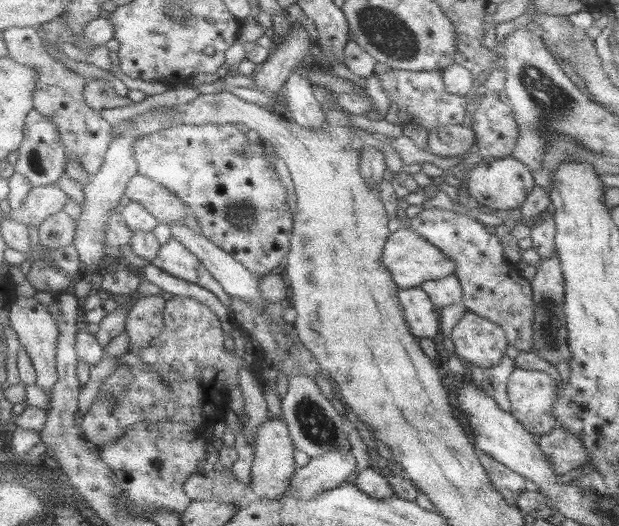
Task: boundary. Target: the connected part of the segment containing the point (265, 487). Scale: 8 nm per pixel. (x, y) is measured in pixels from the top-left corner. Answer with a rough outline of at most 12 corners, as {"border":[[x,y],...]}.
{"border":[[284,418],[255,437],[249,486],[275,499],[295,475],[295,444]]}

